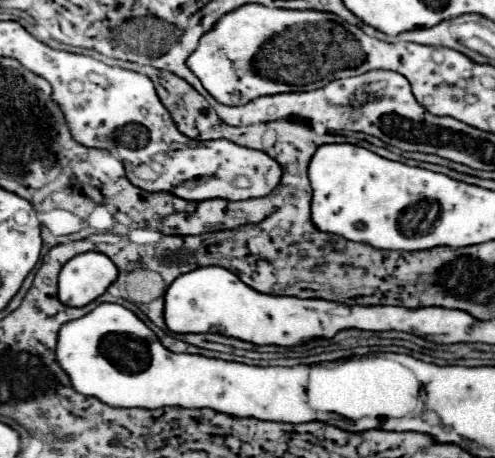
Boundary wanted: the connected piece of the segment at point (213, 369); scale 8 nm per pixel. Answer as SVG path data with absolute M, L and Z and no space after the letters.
M101 303L91 313L67 321L59 329L55 355L77 393L97 397L111 407L209 407L233 417L287 423L323 421L355 433L369 429L335 413L329 421L329 413L313 411L307 405L307 365L257 367L191 353L171 353L133 311L117 303Z

